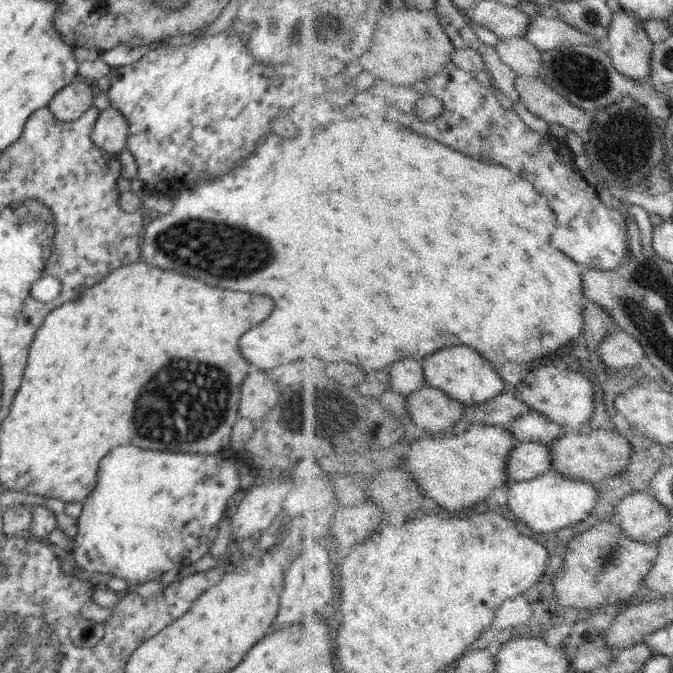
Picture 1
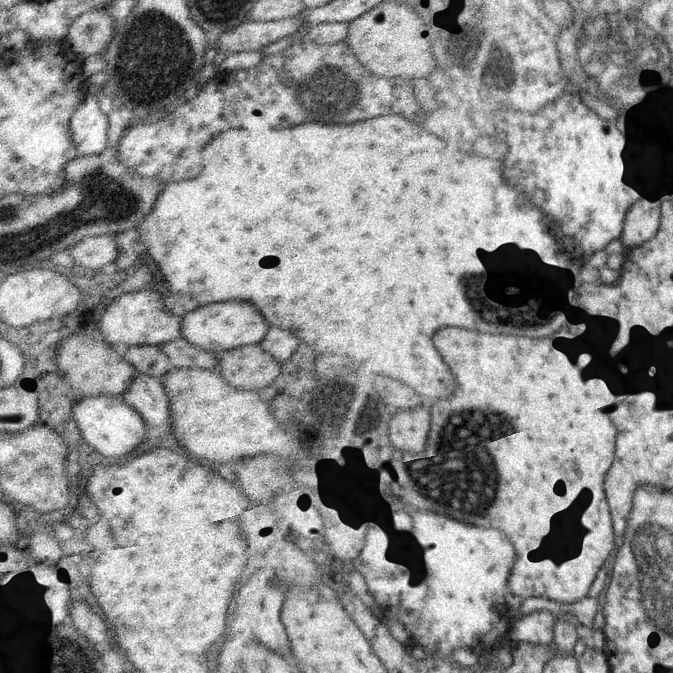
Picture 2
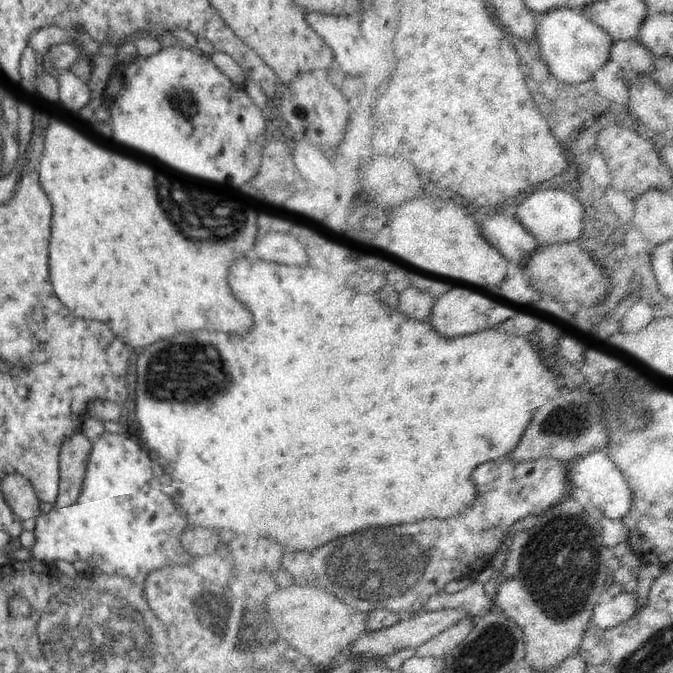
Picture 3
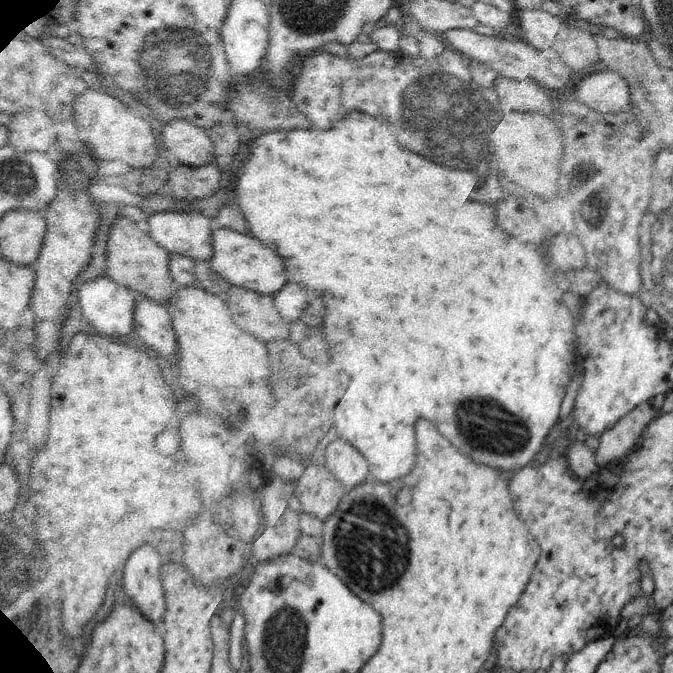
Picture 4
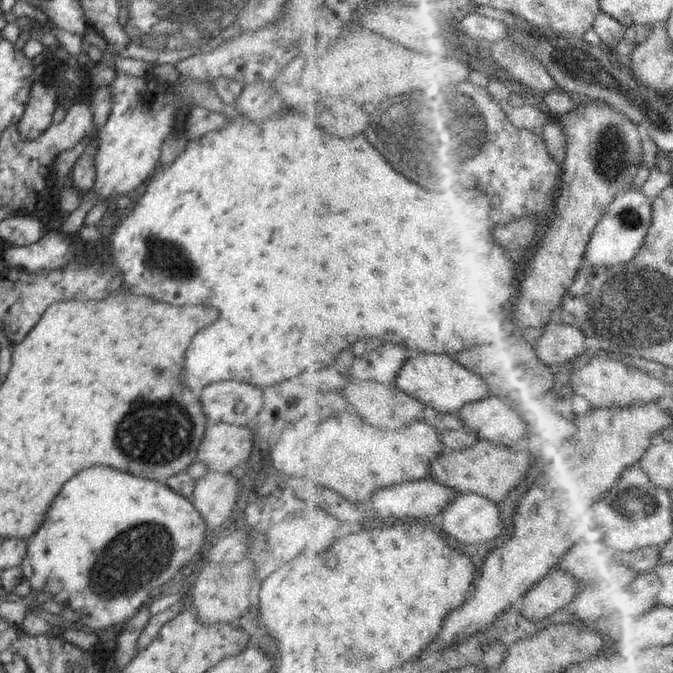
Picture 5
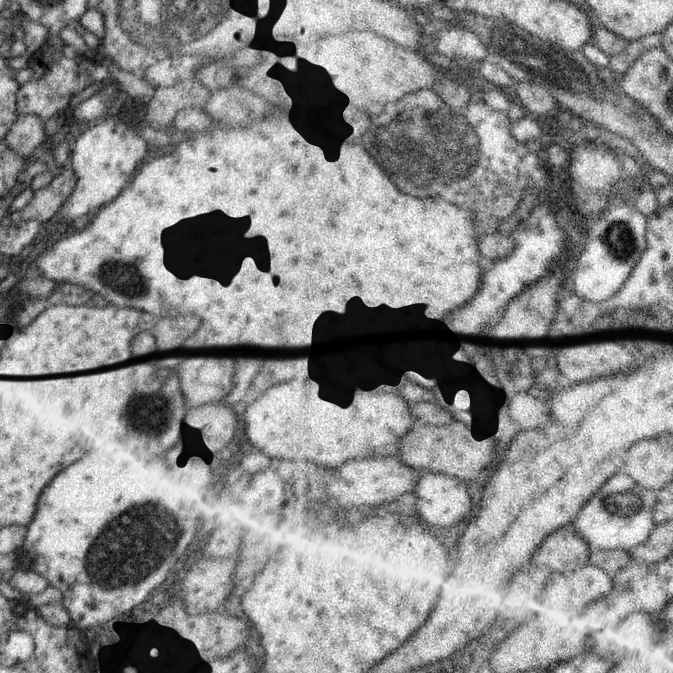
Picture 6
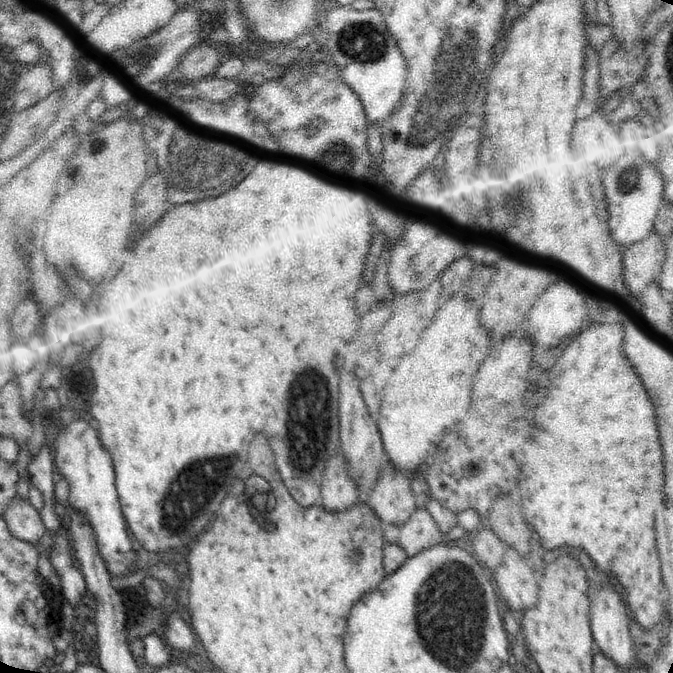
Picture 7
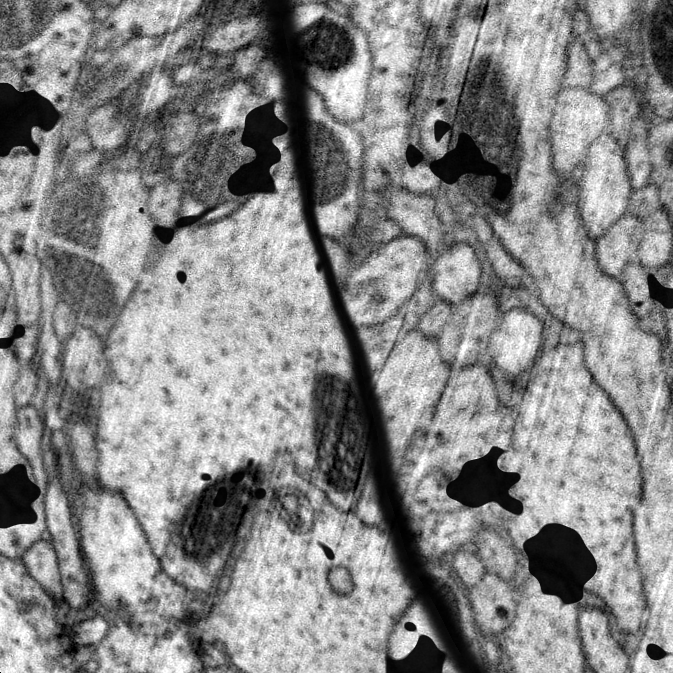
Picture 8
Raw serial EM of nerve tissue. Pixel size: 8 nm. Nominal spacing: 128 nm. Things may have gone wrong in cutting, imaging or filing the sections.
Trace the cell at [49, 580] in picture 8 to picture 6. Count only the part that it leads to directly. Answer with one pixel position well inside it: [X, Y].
[27, 134]

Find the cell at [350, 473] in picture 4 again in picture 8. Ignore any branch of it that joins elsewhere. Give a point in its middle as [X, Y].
[369, 508]

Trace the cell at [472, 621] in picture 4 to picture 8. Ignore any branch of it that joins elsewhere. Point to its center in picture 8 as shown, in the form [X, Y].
[324, 651]

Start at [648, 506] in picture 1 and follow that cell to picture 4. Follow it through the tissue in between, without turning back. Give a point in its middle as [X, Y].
[17, 231]

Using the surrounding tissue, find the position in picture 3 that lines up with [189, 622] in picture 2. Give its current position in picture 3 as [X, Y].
[434, 49]

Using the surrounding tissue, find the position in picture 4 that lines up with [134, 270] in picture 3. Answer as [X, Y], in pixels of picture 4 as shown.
[465, 529]

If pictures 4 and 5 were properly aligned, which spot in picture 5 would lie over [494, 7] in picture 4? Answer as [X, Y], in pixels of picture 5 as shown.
[495, 16]

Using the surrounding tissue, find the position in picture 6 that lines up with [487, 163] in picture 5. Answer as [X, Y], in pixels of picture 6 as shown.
[484, 180]

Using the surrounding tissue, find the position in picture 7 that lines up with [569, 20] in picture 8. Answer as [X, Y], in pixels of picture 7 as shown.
[590, 52]

